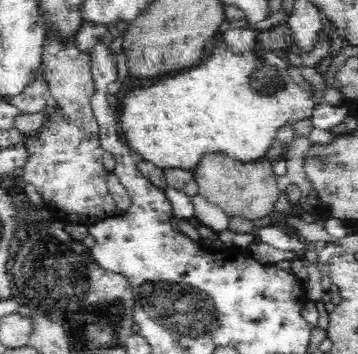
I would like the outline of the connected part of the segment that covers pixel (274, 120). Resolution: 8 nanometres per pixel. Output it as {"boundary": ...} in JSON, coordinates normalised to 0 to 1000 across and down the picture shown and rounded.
{"boundary":[[[631,119],[609,121],[603,138],[592,144],[592,155],[581,155],[570,167],[570,178],[559,178],[553,189],[536,189],[525,201],[508,201],[508,206],[492,206],[480,218],[453,218],[453,223],[436,223],[425,234],[408,234],[408,240],[391,240],[391,246],[363,246],[346,285],[341,288],[341,319],[335,319],[335,347],[341,347],[341,364],[346,364],[346,387],[358,393],[358,407],[369,410],[374,435],[391,432],[391,444],[427,460],[447,477],[503,475],[542,483],[547,466],[559,460],[567,438],[587,429],[620,429],[640,438],[648,449],[665,449],[676,460],[704,460],[707,452],[732,449],[743,444],[743,427],[754,421],[760,401],[774,393],[771,376],[779,364],[804,350],[824,350],[832,342],[852,336],[869,339],[872,314],[885,299],[888,288],[877,288],[860,260],[849,249],[838,246],[816,223],[807,209],[807,175],[788,161],[782,150],[765,150],[757,144],[735,141],[726,133],[715,133],[707,144],[654,150],[642,144],[642,130]]]}

